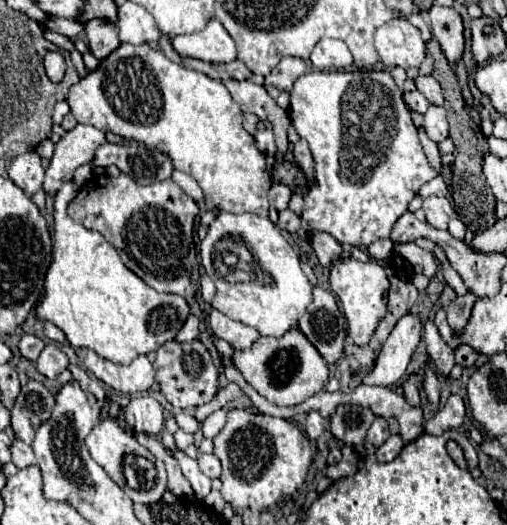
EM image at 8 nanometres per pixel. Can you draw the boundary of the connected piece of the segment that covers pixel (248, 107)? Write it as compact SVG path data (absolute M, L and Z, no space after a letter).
M229 79L225 81L225 87L229 89L231 97L241 105L245 113L255 113L261 119L267 119L273 125L275 133L275 143L277 143L277 153L283 155L289 147L287 141L287 129L291 125L289 115L285 109L281 109L275 99L269 97L263 85L255 85L253 81L237 81Z

